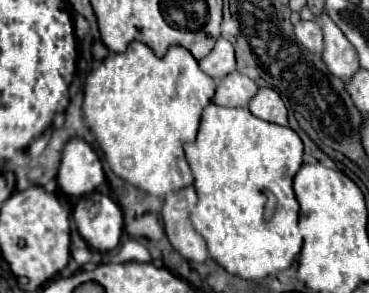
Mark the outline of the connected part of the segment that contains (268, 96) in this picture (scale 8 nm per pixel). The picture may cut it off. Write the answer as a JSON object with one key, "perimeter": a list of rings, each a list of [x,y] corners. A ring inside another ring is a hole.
{"perimeter":[[[261,88],[249,102],[249,112],[267,122],[275,122],[281,126],[287,124],[287,108],[273,88]]]}

